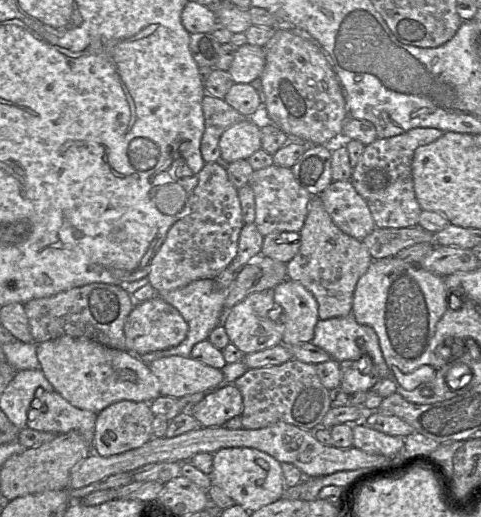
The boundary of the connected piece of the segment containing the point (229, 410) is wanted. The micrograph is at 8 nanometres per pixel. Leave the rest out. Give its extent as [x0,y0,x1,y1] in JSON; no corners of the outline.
[192,383,243,427]

